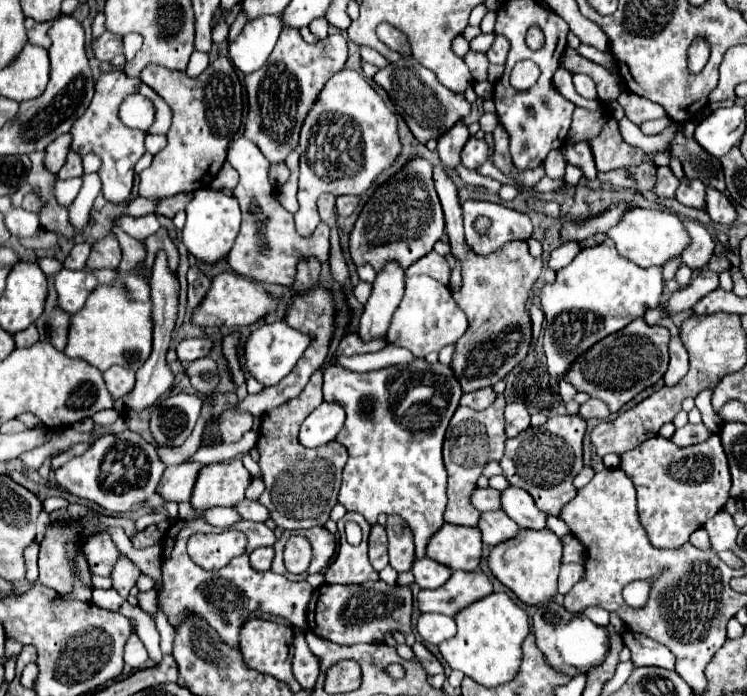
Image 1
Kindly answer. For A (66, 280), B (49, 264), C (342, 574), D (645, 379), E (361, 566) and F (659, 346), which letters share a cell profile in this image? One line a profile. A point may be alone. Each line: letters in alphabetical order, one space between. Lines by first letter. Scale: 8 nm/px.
A
B
C E
D F

